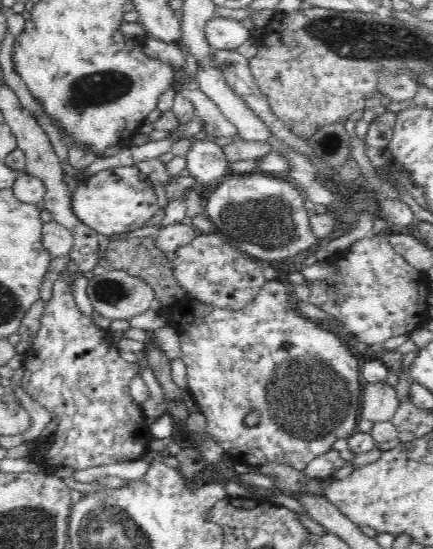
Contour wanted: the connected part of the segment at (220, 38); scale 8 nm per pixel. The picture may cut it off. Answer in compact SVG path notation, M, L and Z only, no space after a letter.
M215 16L207 22L205 36L213 50L235 51L236 48L245 44L252 37L252 33L239 21Z

